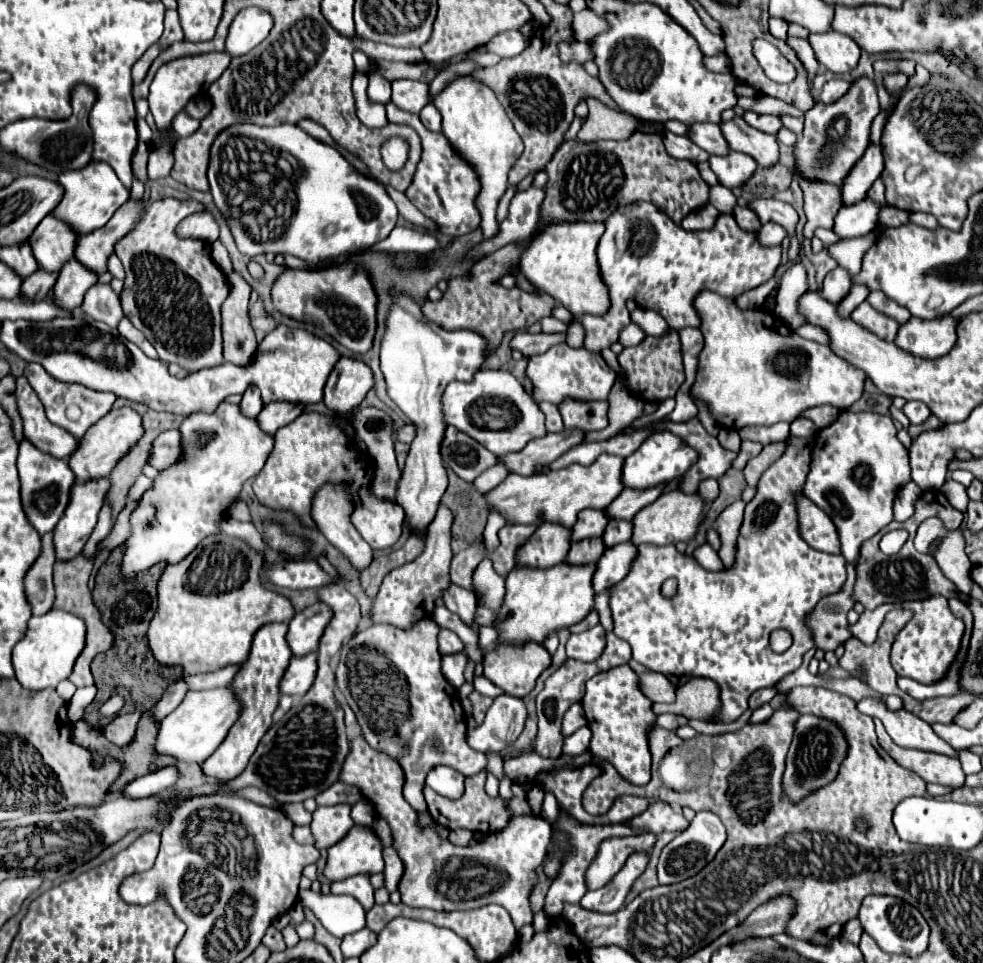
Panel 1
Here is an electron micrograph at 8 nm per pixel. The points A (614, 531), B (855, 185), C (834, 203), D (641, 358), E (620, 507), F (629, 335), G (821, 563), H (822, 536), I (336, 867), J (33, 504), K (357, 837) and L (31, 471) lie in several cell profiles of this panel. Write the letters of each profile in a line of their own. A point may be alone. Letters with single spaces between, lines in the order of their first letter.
A
B
C
D
E
F
G
H
I K
J L

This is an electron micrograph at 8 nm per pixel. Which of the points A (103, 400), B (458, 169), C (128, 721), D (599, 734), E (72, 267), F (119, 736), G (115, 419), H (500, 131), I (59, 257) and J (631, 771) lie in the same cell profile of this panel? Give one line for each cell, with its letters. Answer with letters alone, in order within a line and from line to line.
A
B
C F
D J
E
G
H
I

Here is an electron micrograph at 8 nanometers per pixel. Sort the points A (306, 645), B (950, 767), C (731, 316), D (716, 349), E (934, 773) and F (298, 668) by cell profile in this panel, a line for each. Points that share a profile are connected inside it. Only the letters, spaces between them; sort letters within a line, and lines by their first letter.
A
B E
C D
F

